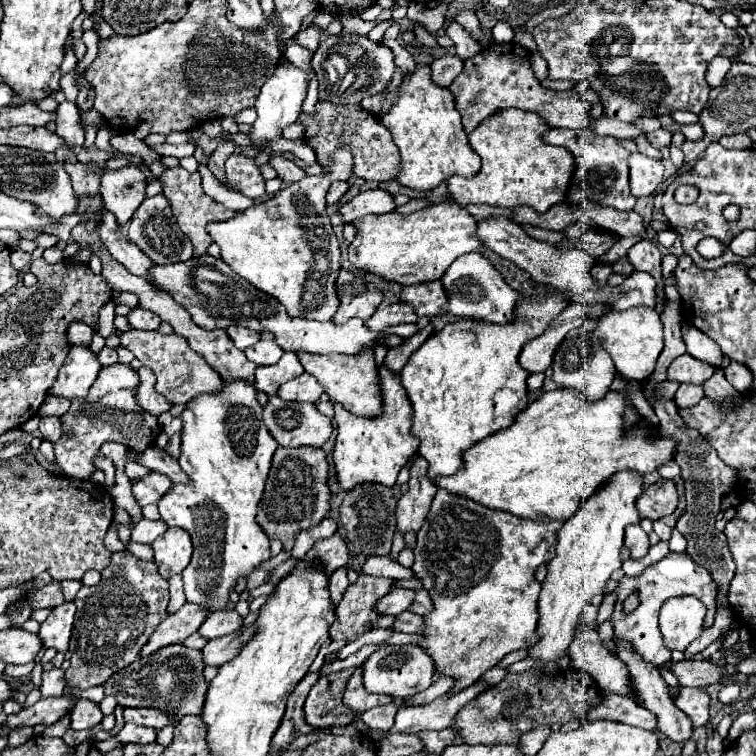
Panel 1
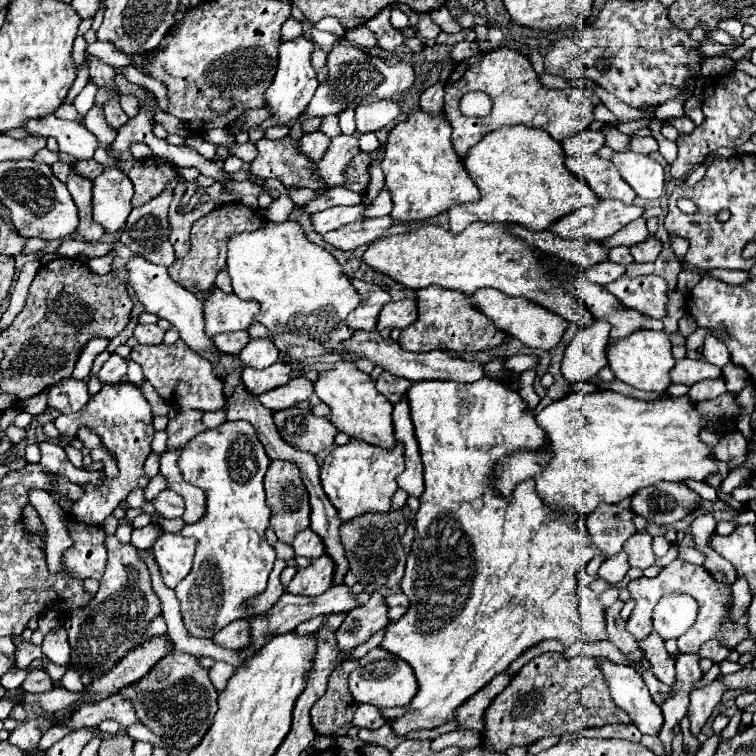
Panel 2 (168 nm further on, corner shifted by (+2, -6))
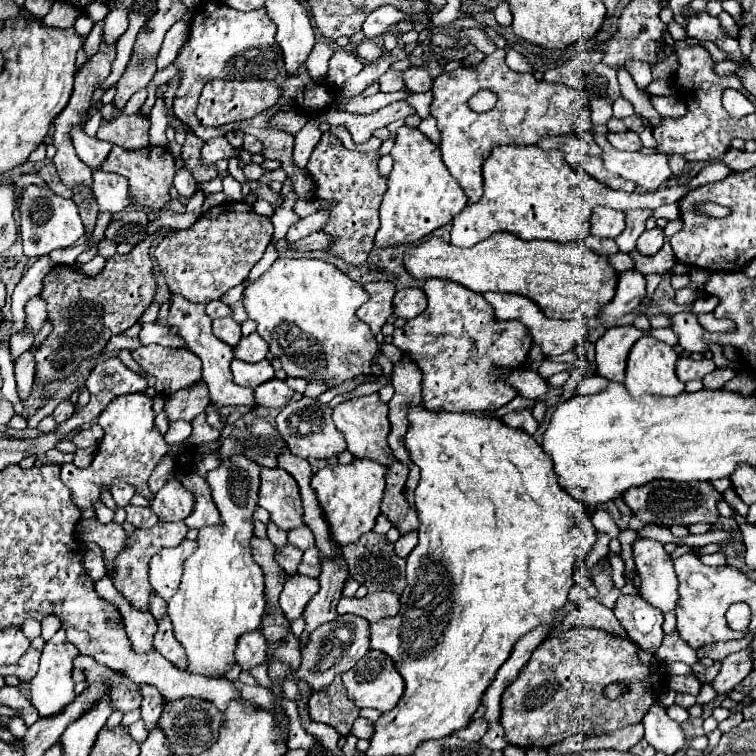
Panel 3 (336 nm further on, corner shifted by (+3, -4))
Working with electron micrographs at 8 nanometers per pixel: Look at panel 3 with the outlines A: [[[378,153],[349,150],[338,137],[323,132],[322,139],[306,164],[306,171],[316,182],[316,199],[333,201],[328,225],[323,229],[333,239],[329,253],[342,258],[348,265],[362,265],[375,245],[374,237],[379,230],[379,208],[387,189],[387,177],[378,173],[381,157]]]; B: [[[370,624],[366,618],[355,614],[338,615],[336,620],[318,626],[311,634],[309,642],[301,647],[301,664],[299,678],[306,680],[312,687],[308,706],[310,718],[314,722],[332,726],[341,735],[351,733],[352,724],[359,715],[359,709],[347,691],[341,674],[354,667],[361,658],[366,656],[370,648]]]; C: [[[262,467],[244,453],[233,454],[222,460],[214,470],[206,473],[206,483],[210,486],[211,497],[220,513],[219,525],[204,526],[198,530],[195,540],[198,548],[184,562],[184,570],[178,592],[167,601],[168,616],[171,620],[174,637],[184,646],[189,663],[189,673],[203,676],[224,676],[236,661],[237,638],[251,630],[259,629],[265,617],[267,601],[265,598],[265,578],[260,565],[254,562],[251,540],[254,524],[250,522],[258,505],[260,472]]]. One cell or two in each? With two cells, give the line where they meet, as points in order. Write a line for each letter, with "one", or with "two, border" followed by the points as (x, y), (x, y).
A: one
B: two, border (340, 675), (338, 673), (330, 683), (313, 692)
C: one

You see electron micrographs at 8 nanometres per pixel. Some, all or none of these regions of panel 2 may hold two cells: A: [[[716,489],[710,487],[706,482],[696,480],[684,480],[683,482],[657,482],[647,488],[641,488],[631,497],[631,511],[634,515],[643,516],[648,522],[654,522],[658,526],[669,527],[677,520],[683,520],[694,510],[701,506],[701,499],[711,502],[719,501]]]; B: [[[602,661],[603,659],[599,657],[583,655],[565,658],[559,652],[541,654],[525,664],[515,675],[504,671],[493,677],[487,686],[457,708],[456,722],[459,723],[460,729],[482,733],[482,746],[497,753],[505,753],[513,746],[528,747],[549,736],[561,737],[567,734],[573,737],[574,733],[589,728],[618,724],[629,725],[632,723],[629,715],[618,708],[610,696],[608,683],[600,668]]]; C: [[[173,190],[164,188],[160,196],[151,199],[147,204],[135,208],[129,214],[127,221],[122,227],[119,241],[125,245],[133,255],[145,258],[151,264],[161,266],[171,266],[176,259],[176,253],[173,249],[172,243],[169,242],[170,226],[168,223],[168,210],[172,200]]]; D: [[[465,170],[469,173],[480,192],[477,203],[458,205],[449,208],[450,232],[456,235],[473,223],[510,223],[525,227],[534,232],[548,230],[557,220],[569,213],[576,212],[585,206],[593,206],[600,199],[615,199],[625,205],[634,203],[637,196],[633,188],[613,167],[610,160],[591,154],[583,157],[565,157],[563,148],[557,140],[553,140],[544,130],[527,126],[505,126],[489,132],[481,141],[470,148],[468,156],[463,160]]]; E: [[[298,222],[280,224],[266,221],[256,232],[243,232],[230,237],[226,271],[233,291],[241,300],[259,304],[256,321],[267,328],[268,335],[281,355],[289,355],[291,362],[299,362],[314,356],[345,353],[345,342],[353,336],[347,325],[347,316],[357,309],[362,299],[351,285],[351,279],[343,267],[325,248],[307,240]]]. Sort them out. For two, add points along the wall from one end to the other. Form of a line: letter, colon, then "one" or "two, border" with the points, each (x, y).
A: two, border (680, 482), (690, 487), (701, 498)
B: two, border (512, 675), (510, 682), (484, 711), (483, 733)
C: one
D: two, border (566, 157), (564, 159), (565, 165), (580, 176), (600, 198)
E: one

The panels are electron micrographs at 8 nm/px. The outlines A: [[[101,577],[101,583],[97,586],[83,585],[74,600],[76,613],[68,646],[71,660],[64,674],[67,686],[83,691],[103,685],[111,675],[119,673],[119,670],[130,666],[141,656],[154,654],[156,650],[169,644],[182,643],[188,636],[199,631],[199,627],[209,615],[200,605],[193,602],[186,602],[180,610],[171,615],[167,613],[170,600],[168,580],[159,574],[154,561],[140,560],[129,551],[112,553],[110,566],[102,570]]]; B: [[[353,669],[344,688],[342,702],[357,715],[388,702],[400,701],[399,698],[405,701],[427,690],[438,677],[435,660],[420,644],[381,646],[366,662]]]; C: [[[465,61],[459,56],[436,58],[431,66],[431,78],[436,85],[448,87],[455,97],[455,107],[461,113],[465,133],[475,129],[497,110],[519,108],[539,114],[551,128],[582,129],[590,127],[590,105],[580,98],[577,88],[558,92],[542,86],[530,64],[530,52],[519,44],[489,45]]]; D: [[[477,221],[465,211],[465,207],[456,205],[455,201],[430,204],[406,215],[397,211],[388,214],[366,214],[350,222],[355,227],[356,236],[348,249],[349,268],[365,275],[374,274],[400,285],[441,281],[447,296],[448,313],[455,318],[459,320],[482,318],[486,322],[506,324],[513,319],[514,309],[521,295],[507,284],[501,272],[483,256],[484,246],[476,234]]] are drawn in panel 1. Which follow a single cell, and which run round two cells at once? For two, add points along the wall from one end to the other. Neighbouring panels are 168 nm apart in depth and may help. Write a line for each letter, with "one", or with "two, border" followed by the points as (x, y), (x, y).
A: two, border (169, 614), (141, 648), (141, 655)
B: two, border (362, 665), (363, 685), (373, 693), (385, 693), (394, 700)
C: two, border (464, 61), (462, 69), (447, 86)
D: two, border (481, 252), (474, 250), (459, 255), (446, 268), (440, 280)

